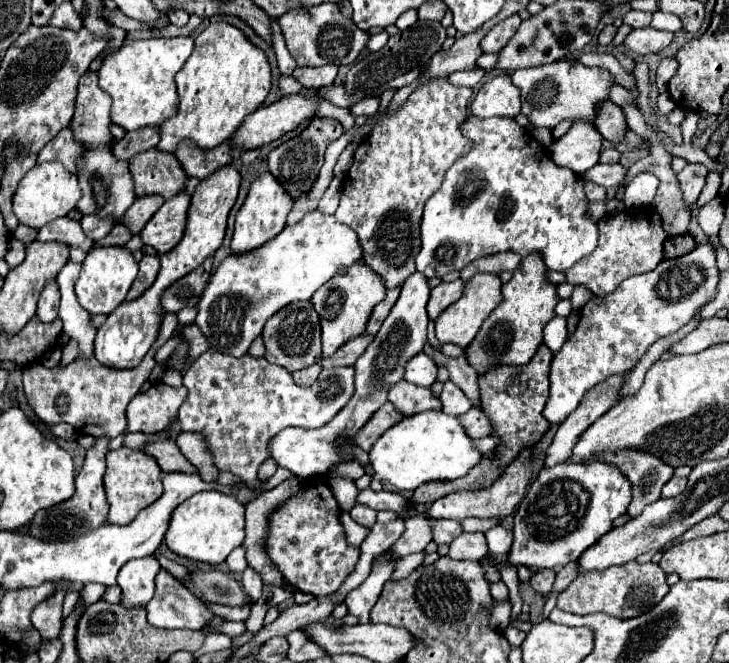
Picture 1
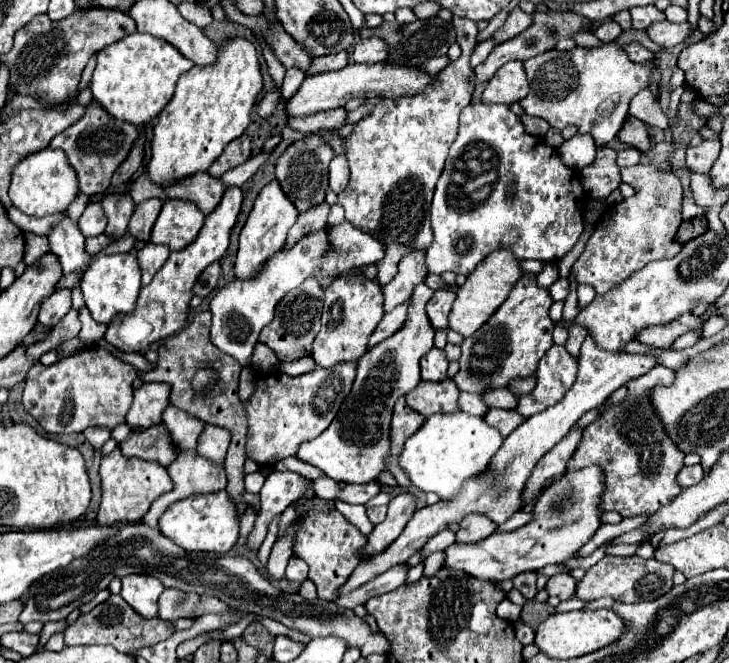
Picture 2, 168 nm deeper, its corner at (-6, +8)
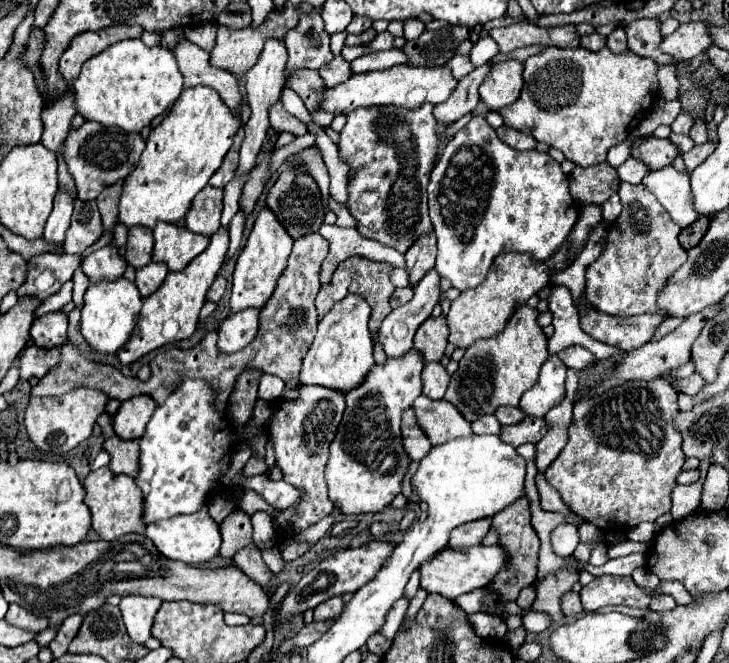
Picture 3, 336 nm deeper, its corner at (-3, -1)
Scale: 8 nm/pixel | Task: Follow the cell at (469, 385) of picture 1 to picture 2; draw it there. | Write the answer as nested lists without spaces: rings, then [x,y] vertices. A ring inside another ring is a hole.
[[[495,389],[495,391],[487,391],[485,395],[481,395],[483,403],[489,407],[499,407],[499,409],[517,409],[517,399],[515,393],[509,389]]]

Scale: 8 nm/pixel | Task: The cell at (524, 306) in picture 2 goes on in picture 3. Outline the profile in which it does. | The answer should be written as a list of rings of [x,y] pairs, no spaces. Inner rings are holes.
[[[516,304],[512,318],[498,336],[476,340],[472,348],[466,348],[444,398],[450,400],[468,422],[492,414],[498,406],[518,406],[520,396],[536,384],[540,366],[550,356],[546,346],[548,338],[538,326],[538,314],[536,308]]]

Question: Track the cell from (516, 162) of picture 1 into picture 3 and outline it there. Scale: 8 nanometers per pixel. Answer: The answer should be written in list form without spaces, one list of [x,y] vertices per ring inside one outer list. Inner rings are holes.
[[[472,116],[472,120],[446,144],[430,176],[428,204],[434,234],[438,238],[438,256],[434,268],[458,290],[476,288],[486,278],[494,258],[502,252],[530,254],[536,262],[550,260],[562,248],[578,218],[578,206],[570,196],[568,176],[562,172],[560,164],[554,162],[550,154],[536,150],[520,152],[510,148],[498,138],[496,130],[486,122],[484,116]]]

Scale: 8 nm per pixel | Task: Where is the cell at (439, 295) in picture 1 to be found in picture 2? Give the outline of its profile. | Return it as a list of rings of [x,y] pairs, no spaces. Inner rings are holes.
[[[439,289],[439,291],[435,291],[433,299],[427,303],[425,313],[427,313],[429,323],[431,323],[431,327],[433,327],[435,331],[437,331],[437,329],[447,329],[453,301],[455,301],[455,291]]]

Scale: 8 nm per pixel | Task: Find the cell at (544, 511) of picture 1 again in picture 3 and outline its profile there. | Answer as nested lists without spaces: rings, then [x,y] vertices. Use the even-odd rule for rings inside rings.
[[[480,544],[472,548],[462,548],[462,550],[444,548],[444,552],[438,552],[432,560],[426,560],[424,564],[420,564],[420,572],[422,572],[420,586],[426,588],[428,592],[436,592],[436,594],[442,594],[444,598],[454,600],[476,588],[486,588],[488,584],[492,584],[492,580],[496,580],[496,576],[506,566],[508,566],[508,552],[500,544],[494,544],[494,546]]]

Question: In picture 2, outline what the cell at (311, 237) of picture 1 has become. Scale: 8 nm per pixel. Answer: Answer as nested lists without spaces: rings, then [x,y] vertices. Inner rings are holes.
[[[349,221],[341,223],[339,227],[325,227],[319,233],[303,237],[293,249],[285,247],[273,259],[269,259],[255,279],[233,279],[213,297],[211,343],[223,353],[235,357],[241,365],[249,365],[261,329],[271,323],[275,305],[287,291],[299,287],[307,277],[317,277],[317,281],[329,275],[337,277],[349,269],[377,263],[379,259],[383,259],[383,255],[383,245],[377,243],[377,239],[373,239],[369,233],[363,233],[361,229],[353,227]]]

